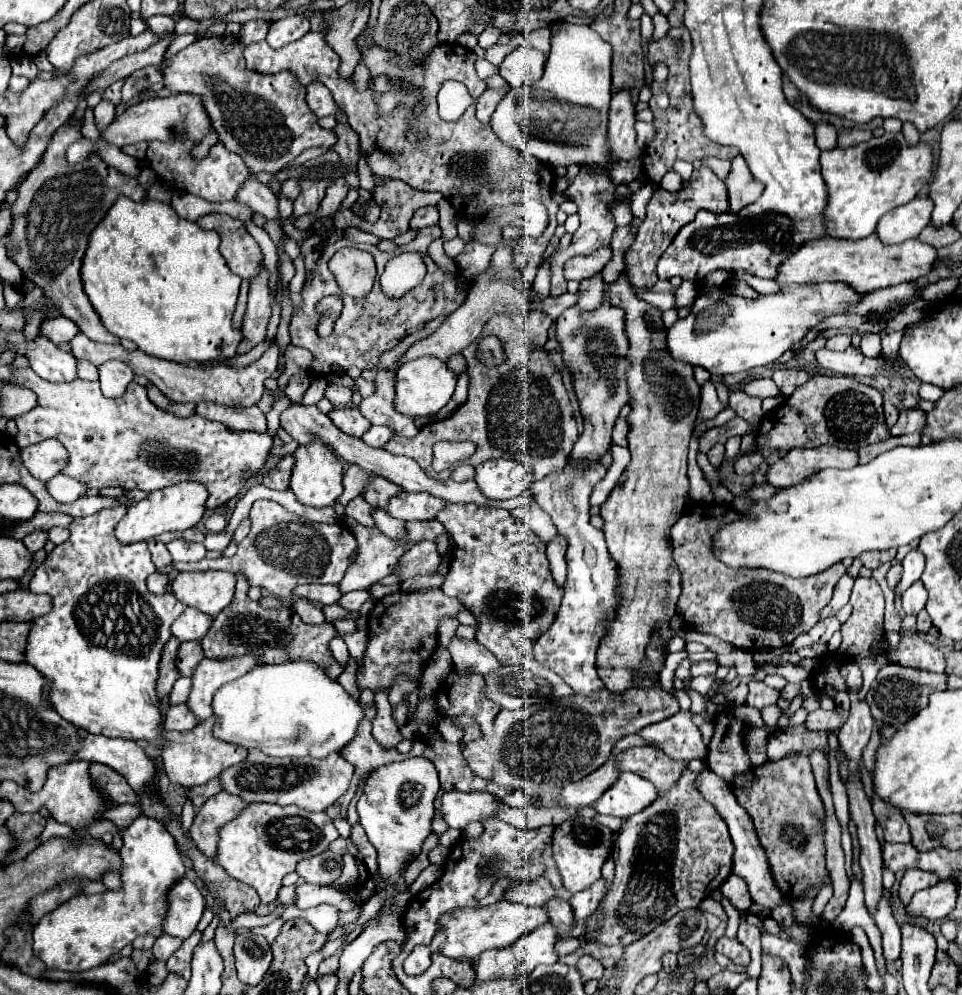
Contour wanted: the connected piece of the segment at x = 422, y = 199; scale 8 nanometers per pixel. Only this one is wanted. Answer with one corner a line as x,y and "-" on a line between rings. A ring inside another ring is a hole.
387,178
385,182
375,184
375,188
373,188
373,198
375,198
375,202
381,206
381,218
379,218
377,222
373,222
373,224
371,224
371,222
364,222
364,220
360,220
354,215
350,209
347,209
332,216
335,226
341,230
345,230
346,227
359,227
361,230
373,232
373,234
379,236
379,238
395,238
395,236
399,236
399,234
403,234
403,232
409,230
409,220
411,220
411,216
413,216
413,212
415,212
417,208
421,208
421,206
425,206
425,204
433,204
433,206
435,206
435,204
443,198
443,194
439,194
439,192
419,192
419,190
415,190
415,188
409,188
409,186
407,186
405,182
401,182
401,180

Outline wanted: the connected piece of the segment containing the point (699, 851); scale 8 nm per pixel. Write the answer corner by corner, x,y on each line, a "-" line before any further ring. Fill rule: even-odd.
685,768
681,772
681,778
675,782
675,786
671,786
671,790
659,792
659,798
651,802
647,810
641,810
639,814
633,814
631,818
623,822
615,842
615,852
613,852
613,860
615,860
613,888
603,902
603,910
595,912
587,926
587,932
593,932
593,930
599,932
597,936
599,944
627,946
643,938
647,932
651,932
655,926
675,916
679,910
697,908
701,900
709,898
715,890
719,890
721,884
731,874
733,842
731,842
727,824
723,822
715,806
707,802
699,794
699,790
695,790
695,778
697,778
697,772
691,772
689,768

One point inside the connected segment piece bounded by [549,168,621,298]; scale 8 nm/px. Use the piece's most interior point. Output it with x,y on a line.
593,193

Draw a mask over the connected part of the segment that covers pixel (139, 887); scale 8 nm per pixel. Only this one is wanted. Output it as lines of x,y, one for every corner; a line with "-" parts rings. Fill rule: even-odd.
141,816
123,834
121,888
103,894
79,894
53,912
45,914
33,928
33,952
47,968
81,972
105,964
113,954
131,944
137,936
163,934
169,888
185,876
183,858
173,836
153,818

